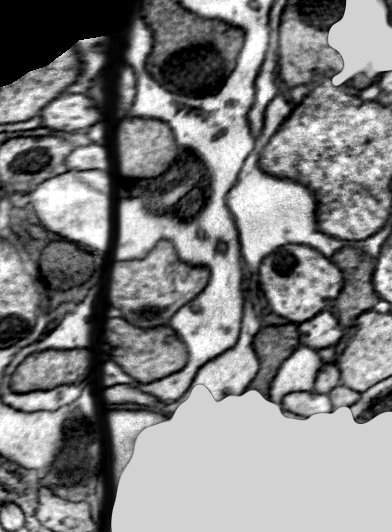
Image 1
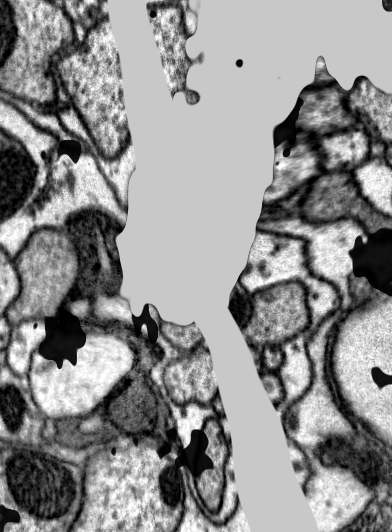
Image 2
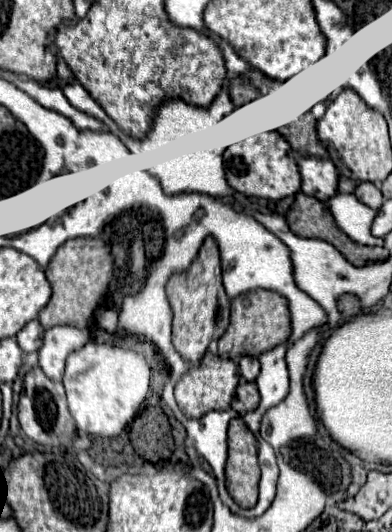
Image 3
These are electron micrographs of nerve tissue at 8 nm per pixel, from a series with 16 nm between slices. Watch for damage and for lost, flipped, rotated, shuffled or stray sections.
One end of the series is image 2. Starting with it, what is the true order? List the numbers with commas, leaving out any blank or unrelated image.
2, 1, 3

